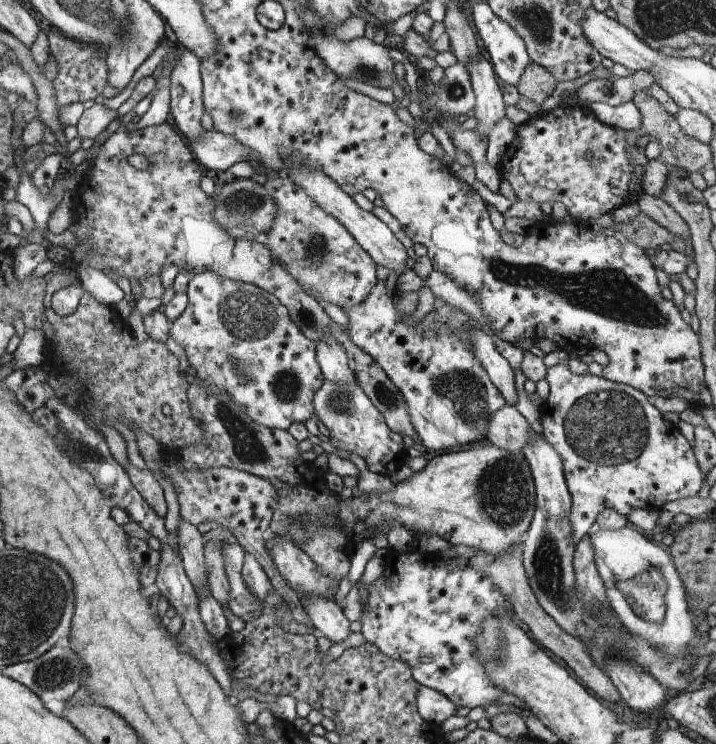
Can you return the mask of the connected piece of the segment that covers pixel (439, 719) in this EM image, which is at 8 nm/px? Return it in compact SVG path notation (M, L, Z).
M421 686L417 695L419 700L419 711L422 717L429 723L440 726L444 720L454 716L458 710L457 706L445 694L437 690Z

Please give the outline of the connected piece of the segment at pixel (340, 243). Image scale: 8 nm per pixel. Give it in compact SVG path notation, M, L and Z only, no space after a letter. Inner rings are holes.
M287 175L263 182L277 206L275 222L264 239L272 254L310 296L323 296L341 308L362 303L378 280L375 259L336 217L320 208Z

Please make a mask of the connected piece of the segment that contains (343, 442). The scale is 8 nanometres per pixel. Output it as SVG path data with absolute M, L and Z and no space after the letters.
M354 376L351 381L326 381L319 388L318 394L314 398L315 414L321 420L325 427L330 431L330 443L338 448L339 453L344 455L358 454L365 461L365 468L392 478L402 466L406 464L409 456L404 456L404 440L402 435L392 432L386 424L382 413L374 406L370 397L364 392L364 389L359 385L359 382Z

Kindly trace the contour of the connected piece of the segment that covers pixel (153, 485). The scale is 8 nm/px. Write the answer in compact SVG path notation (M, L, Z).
M129 462L128 476L136 490L142 495L142 498L157 512L157 515L165 517L167 515L167 502L160 486L160 481L154 476L154 473L146 468L140 469Z

